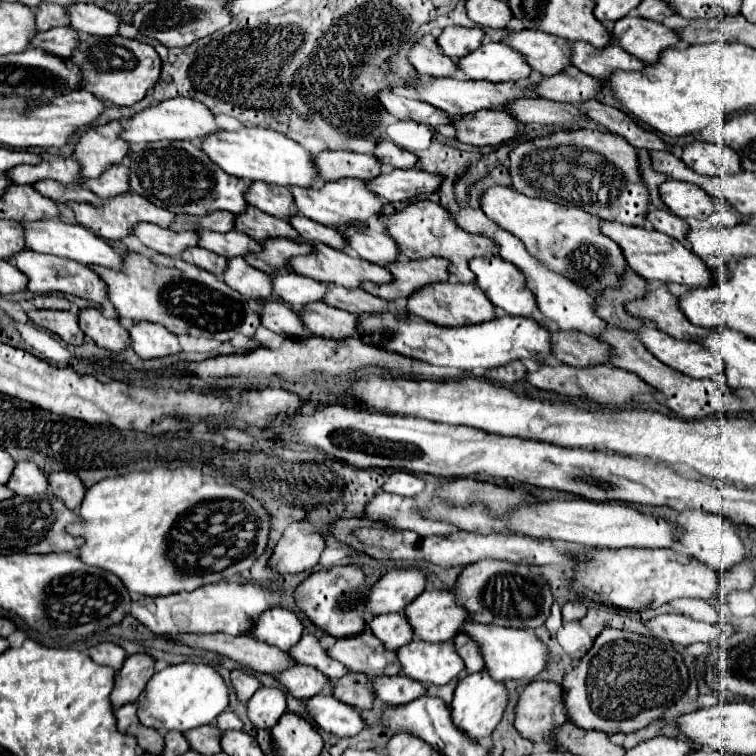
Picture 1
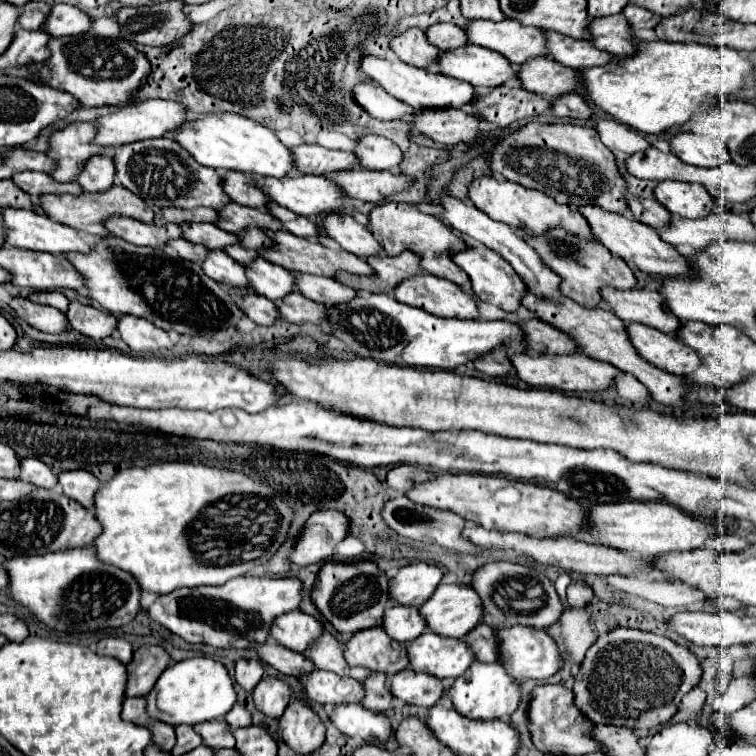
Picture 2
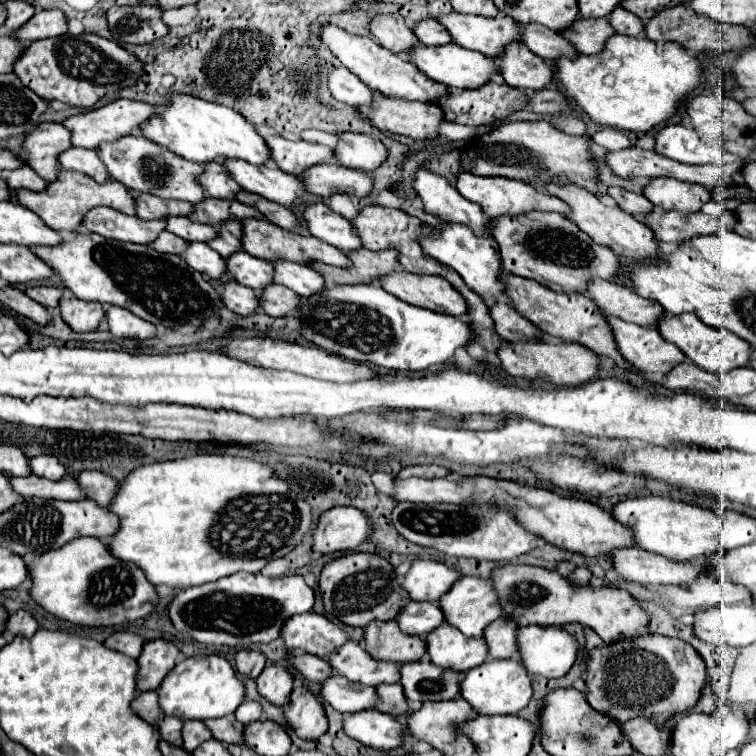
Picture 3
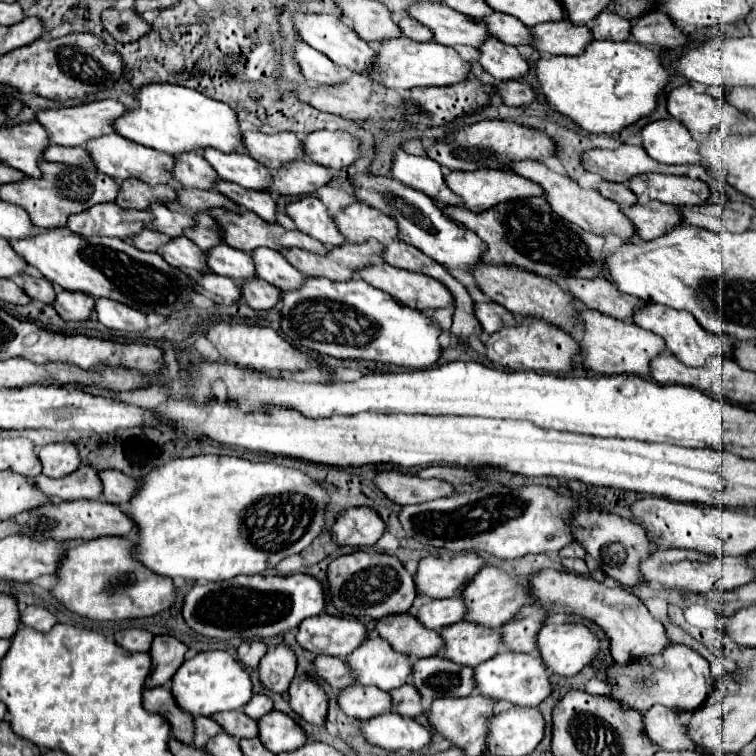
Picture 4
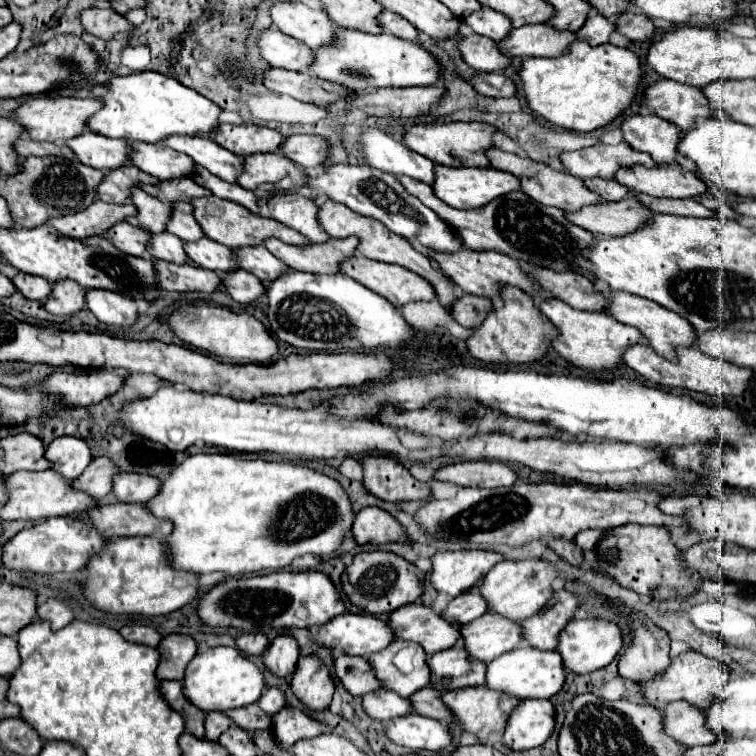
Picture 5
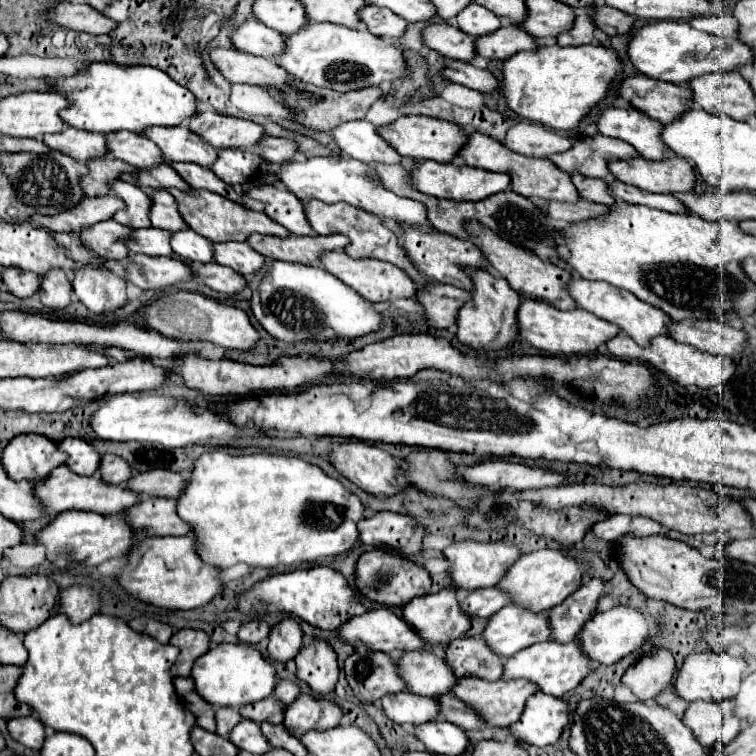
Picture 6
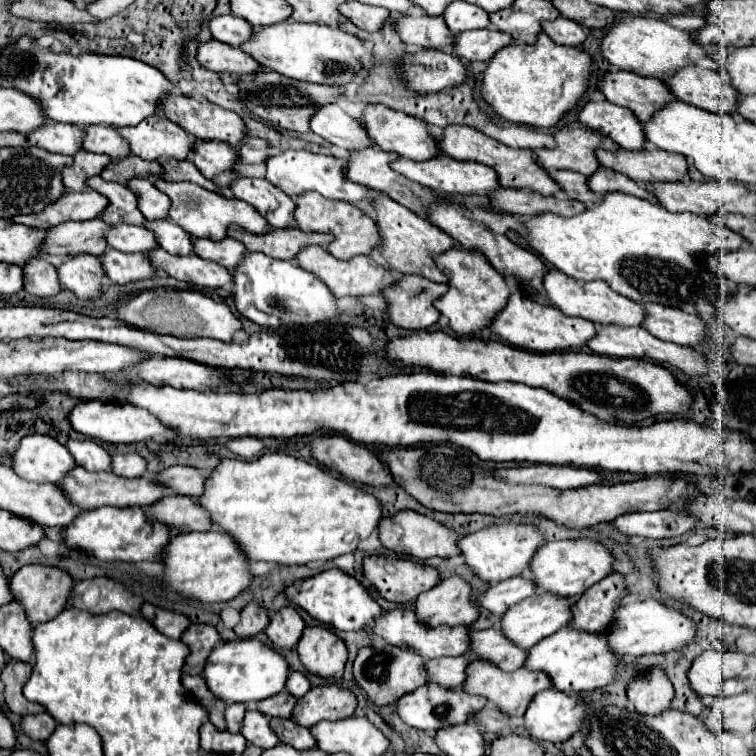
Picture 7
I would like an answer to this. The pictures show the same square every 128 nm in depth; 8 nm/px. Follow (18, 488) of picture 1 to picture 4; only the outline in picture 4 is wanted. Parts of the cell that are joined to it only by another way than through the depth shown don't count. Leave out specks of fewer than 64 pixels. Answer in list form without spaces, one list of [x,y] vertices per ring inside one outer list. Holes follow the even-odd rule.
[[[46,444],[38,456],[42,460],[42,474],[50,478],[68,476],[82,464],[78,448],[72,444]]]

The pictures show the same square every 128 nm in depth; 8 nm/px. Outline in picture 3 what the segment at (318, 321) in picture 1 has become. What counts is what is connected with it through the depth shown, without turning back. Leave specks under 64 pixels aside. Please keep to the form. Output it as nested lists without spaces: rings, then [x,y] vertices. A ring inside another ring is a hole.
[[[278,284],[266,286],[260,296],[260,308],[268,316],[286,316],[296,310],[296,304],[300,304],[300,298],[286,286]]]

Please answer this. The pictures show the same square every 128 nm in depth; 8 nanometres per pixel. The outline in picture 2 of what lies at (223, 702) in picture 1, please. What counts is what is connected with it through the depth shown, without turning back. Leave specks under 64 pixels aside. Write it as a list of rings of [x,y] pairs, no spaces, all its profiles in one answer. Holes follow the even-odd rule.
[[[196,656],[166,668],[158,678],[158,682],[154,684],[154,688],[150,690],[150,694],[146,696],[146,700],[148,700],[148,714],[152,718],[172,726],[178,724],[194,726],[206,720],[226,716],[230,708],[236,704],[236,690],[222,662],[216,662],[206,656]]]

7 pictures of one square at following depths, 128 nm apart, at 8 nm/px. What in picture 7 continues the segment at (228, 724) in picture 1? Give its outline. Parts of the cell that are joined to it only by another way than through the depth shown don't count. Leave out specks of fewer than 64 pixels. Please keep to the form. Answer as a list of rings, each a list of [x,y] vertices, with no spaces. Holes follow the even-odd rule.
[[[290,672],[286,688],[290,694],[294,694],[296,698],[302,698],[308,690],[310,690],[310,680],[304,672]]]

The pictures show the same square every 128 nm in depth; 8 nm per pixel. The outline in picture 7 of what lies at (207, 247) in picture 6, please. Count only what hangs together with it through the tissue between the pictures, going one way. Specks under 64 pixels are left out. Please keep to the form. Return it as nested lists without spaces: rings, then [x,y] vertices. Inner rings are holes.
[[[152,220],[144,222],[144,228],[150,228],[156,236],[156,242],[160,248],[164,248],[168,254],[178,256],[190,256],[192,252],[192,236],[184,232],[178,224],[170,220]]]

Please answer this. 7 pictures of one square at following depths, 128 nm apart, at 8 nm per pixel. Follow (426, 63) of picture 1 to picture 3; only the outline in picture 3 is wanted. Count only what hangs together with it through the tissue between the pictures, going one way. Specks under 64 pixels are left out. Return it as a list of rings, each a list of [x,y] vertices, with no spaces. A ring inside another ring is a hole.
[[[400,14],[370,16],[370,34],[380,46],[388,48],[394,54],[406,52],[416,42],[416,36],[410,32]]]

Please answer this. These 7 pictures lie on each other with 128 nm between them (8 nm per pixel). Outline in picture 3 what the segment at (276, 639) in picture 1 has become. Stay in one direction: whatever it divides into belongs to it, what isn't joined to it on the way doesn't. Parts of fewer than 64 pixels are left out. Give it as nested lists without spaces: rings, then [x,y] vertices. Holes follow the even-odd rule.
[[[316,612],[290,618],[282,628],[282,638],[290,650],[302,648],[320,658],[328,658],[332,650],[348,642],[348,634],[338,624]]]

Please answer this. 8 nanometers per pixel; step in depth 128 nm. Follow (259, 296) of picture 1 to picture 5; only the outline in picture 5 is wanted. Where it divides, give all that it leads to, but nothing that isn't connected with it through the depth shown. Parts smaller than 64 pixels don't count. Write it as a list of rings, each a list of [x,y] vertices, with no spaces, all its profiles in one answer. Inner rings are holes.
[[[170,232],[152,234],[150,240],[148,240],[148,254],[152,258],[176,262],[176,264],[186,262],[184,248],[182,248],[182,240],[178,236],[174,236],[174,234],[170,234]]]

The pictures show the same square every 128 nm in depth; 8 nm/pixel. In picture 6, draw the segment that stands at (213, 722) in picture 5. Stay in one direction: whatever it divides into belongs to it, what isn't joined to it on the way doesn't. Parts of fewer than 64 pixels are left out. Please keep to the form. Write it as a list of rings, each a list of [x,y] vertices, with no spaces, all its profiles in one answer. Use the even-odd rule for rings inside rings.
[[[230,706],[218,708],[218,712],[216,712],[216,726],[218,726],[216,734],[228,738],[230,732],[232,732],[232,728],[234,728],[240,720],[242,720],[242,716],[240,716],[240,712],[238,712],[236,708],[230,708]]]

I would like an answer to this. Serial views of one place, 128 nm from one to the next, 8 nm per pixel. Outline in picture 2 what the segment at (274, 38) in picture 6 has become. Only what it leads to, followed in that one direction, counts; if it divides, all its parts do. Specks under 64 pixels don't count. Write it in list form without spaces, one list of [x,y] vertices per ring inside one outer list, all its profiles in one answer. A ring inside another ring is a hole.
[[[370,82],[354,84],[350,94],[358,106],[362,106],[372,118],[378,120],[400,120],[416,112],[412,106],[402,104],[400,100],[388,96],[388,92],[384,92],[384,88],[380,88],[378,84]]]

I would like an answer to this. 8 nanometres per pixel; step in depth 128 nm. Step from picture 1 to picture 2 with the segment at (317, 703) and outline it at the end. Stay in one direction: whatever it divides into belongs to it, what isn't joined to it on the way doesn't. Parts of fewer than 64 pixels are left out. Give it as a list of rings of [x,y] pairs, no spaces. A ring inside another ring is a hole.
[[[344,704],[336,706],[336,714],[332,718],[336,728],[346,736],[358,736],[366,744],[384,744],[392,736],[390,720],[384,714],[372,712],[362,704]]]

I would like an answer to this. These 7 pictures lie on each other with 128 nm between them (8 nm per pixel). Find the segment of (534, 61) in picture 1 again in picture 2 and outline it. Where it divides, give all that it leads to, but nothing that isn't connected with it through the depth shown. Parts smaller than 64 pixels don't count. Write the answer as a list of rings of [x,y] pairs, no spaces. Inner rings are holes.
[[[506,18],[502,22],[470,20],[464,32],[468,44],[500,52],[512,64],[522,64],[532,56],[548,56],[548,52],[544,50],[542,30],[522,26],[518,20],[512,18]]]

